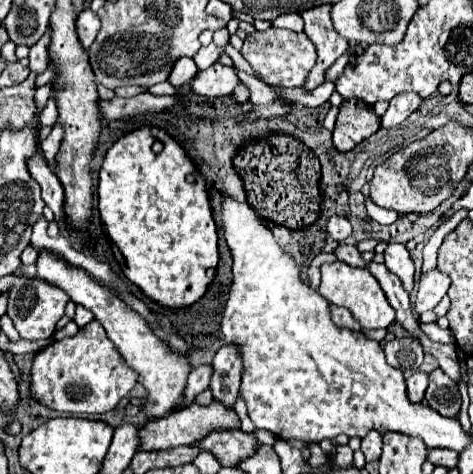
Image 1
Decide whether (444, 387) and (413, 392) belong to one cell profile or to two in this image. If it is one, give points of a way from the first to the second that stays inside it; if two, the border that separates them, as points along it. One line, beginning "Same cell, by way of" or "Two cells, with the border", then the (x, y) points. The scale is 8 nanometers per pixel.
Two cells, with the border (425, 398), (425, 393), (428, 389), (429, 384), (429, 374)

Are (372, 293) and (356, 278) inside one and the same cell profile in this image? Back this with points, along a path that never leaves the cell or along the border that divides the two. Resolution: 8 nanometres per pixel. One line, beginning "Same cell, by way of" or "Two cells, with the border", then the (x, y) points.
Same cell, by way of (358, 293)

